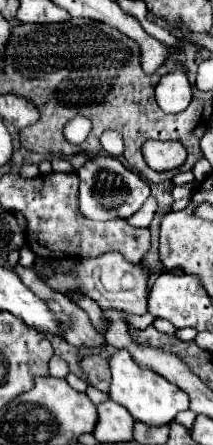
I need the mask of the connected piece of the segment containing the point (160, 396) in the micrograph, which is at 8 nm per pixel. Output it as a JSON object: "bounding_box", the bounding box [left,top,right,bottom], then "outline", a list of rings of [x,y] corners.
{"bounding_box":[109,349,189,427],"outline":[[[115,349],[111,353],[109,365],[111,365],[111,373],[113,373],[109,397],[115,403],[123,405],[135,421],[141,421],[141,423],[153,425],[153,427],[161,427],[161,425],[169,425],[177,413],[189,409],[189,395],[185,391],[181,391],[179,387],[175,387],[167,379],[163,379],[161,375],[155,375],[153,371],[143,371],[131,359],[131,355],[127,355],[127,351]]]}

